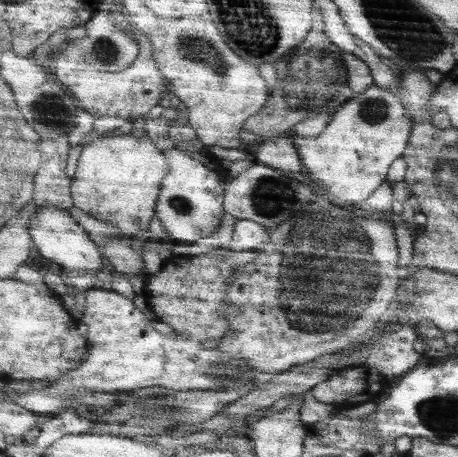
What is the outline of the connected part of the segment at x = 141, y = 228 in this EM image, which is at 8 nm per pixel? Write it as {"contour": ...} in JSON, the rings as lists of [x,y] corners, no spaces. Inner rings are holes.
{"contour":[[[133,134],[107,136],[93,140],[83,148],[77,176],[73,178],[75,208],[103,220],[113,222],[125,234],[147,238],[149,224],[157,218],[157,206],[165,178],[169,178],[169,160],[155,146],[153,138],[137,138]]]}

